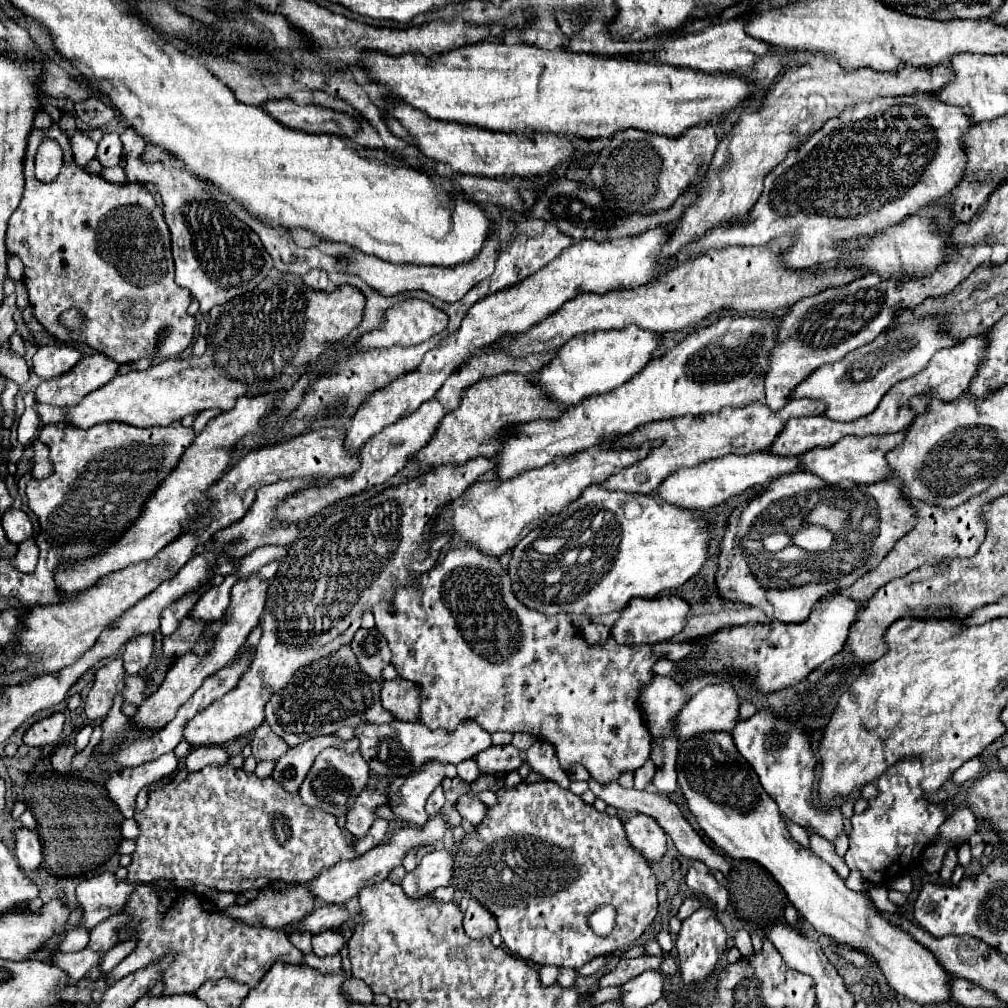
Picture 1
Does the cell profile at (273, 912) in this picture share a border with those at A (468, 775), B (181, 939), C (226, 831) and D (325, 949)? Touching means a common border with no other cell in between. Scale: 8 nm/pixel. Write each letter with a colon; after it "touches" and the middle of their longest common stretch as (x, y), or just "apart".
A: apart
B: touches (252, 924)
C: touches (294, 883)
D: apart

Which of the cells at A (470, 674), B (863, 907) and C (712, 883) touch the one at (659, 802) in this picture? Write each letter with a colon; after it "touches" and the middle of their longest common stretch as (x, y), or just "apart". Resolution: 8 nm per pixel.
A: touches (603, 783)
B: touches (723, 853)
C: touches (709, 869)

